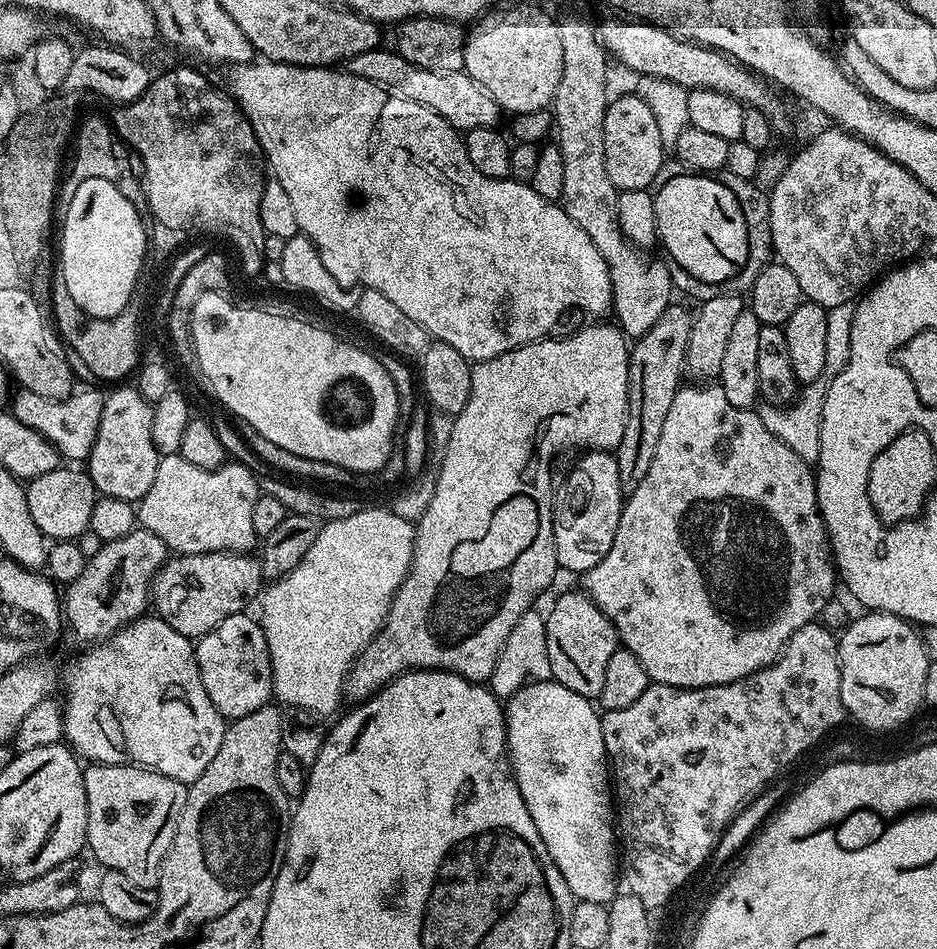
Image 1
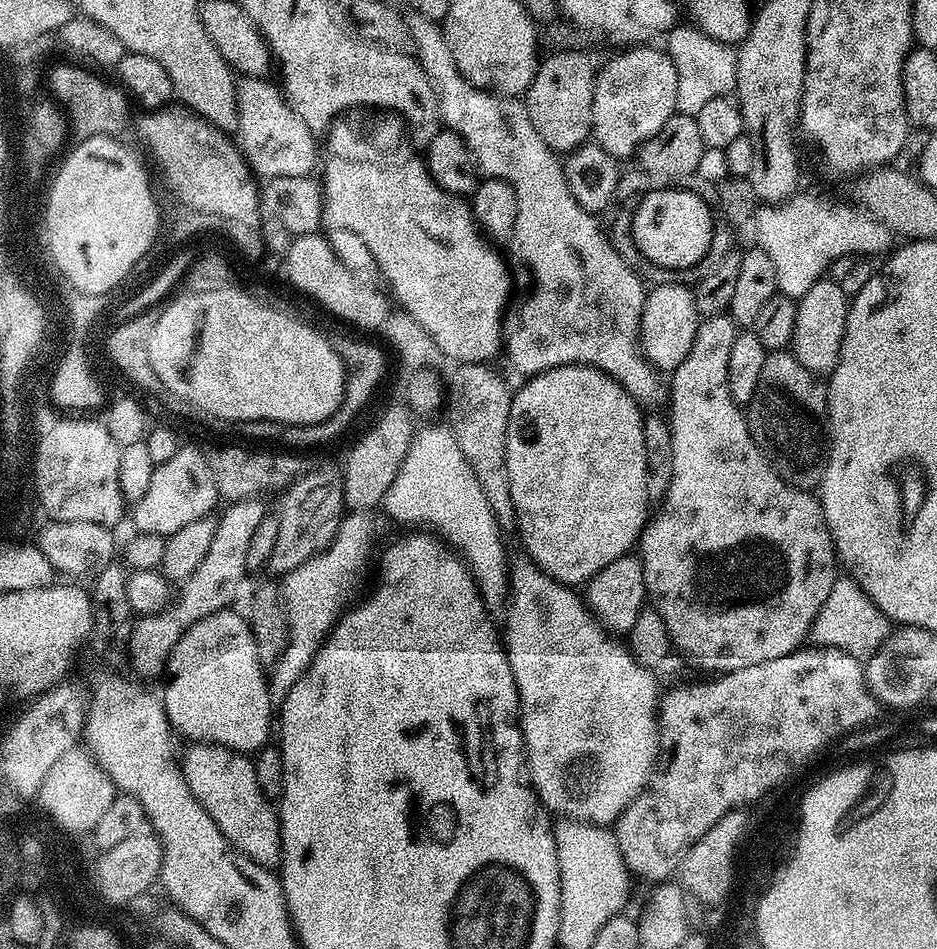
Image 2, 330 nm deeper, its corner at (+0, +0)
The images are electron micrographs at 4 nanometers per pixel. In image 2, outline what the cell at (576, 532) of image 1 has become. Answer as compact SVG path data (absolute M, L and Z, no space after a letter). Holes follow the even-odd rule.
M590 364L558 366L545 372L539 372L537 376L525 379L523 383L524 385L520 389L515 389L511 393L509 426L506 427L506 474L510 474L510 498L514 502L514 510L516 511L514 524L517 529L520 527L520 540L524 543L523 551L532 559L533 564L541 572L545 572L550 578L554 578L560 584L584 586L587 585L589 580L594 578L594 574L598 574L603 568L610 566L610 562L629 555L637 547L640 532L650 519L650 501L648 491L646 490L646 482L648 481L646 446L642 442L642 426L644 425L642 408L641 405L637 404L635 398L613 376L608 376L600 368L594 368ZM544 402L560 404L560 406L550 406L550 408L554 408L556 412L560 412L564 416L564 428L560 428L560 430L570 430L568 432L570 438L566 440L566 442L570 442L570 446L566 446L566 450L570 450L570 456L536 456L534 452L538 452L538 450L526 446L524 430L526 430L526 422L530 418L530 408L532 406L540 406Z

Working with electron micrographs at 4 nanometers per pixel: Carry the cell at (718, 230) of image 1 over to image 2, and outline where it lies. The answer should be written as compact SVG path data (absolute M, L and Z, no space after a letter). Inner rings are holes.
M664 186L657 192L648 192L640 200L636 212L631 213L632 243L650 262L663 268L689 268L699 262L710 250L714 215L708 204L696 192L687 192L680 186Z

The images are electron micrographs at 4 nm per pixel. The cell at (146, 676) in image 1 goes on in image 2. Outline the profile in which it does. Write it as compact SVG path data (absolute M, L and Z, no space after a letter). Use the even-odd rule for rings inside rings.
M199 742L191 745L188 753L183 753L182 767L186 786L190 786L190 794L198 798L200 805L214 818L218 830L232 844L233 848L246 858L250 858L255 864L261 864L264 868L275 869L280 862L280 818L273 801L262 794L256 777L256 765L243 752L235 752L224 748L220 744L201 744Z

